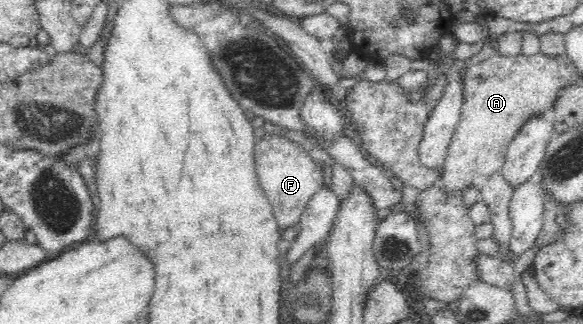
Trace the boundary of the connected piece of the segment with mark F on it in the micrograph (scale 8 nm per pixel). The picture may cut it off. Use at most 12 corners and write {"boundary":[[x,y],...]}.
{"boundary":[[268,130],[255,144],[260,188],[283,232],[325,184],[323,166]]}

